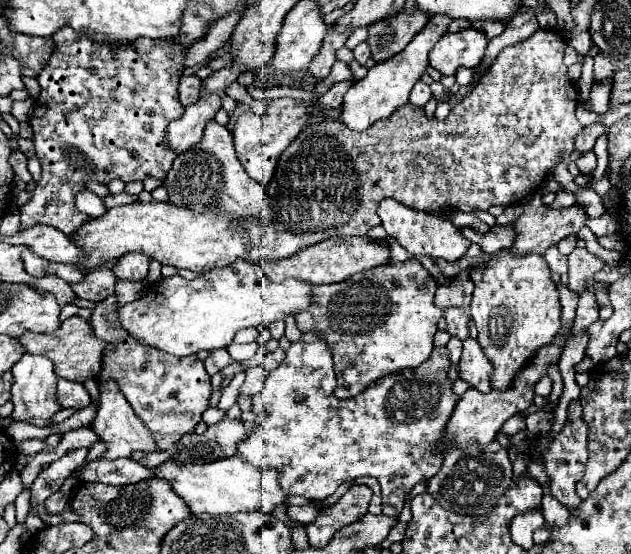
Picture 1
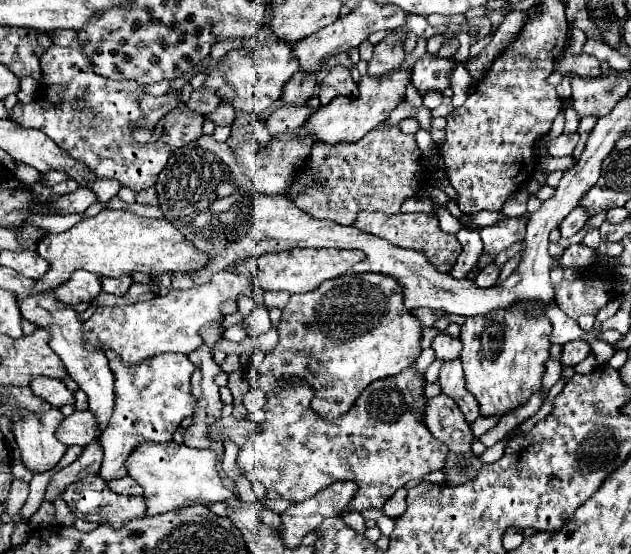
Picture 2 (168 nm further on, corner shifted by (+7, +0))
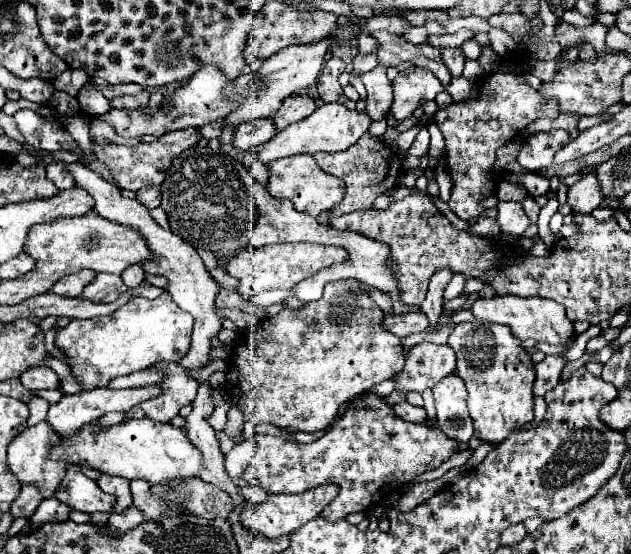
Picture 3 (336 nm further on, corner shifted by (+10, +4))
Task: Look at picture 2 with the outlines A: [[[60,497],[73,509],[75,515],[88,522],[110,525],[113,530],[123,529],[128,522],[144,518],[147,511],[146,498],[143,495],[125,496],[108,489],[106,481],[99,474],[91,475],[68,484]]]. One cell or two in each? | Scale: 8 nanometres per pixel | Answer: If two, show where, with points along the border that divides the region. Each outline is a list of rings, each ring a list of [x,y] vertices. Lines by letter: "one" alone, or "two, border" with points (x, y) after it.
A: one

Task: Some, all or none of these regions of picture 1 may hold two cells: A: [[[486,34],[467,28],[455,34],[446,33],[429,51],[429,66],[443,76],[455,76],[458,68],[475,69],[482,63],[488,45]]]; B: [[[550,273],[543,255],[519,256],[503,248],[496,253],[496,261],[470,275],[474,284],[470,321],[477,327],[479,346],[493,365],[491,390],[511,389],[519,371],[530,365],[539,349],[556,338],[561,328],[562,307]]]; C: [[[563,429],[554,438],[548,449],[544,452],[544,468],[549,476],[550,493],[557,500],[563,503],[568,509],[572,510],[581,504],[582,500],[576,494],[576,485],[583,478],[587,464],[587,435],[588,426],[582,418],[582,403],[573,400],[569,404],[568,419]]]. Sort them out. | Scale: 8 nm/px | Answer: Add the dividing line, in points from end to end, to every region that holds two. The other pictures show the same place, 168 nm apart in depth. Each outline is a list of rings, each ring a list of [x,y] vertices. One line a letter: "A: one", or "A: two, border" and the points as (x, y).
A: one
B: one
C: one

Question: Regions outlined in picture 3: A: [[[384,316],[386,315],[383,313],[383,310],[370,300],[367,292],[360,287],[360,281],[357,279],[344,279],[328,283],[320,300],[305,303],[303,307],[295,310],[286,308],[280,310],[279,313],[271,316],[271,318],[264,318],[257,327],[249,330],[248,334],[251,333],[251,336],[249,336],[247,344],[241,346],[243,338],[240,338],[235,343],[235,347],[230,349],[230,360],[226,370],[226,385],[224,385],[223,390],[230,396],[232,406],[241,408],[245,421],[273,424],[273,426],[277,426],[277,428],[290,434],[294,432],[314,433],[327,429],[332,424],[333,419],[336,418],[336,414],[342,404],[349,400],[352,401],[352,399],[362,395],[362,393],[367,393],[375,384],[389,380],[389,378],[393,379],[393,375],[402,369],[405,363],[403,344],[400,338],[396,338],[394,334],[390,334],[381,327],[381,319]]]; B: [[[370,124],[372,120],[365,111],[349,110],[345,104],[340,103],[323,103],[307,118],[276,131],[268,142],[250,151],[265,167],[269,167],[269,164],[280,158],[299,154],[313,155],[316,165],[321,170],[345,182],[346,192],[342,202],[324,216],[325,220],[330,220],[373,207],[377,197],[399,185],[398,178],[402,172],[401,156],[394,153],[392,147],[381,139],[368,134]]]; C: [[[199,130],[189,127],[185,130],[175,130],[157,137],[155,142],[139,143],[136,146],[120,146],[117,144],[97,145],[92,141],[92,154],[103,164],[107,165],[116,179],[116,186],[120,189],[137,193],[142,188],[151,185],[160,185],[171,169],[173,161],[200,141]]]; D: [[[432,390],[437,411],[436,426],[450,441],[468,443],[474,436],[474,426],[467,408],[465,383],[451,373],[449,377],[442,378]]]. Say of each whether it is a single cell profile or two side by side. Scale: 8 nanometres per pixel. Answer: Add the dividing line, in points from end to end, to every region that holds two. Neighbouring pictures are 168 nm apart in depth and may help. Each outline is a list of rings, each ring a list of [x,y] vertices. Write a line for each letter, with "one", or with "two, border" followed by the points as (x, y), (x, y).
A: one
B: two, border (367, 133), (363, 133), (345, 149), (336, 152), (317, 151), (313, 155)
C: one
D: one

